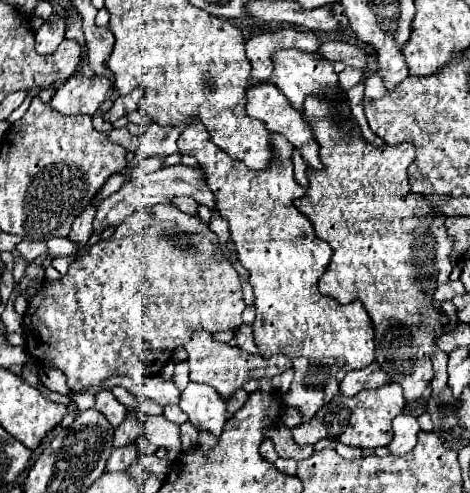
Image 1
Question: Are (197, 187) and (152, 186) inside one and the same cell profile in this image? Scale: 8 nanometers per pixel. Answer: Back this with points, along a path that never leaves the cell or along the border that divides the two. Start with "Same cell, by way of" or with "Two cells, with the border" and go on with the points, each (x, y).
Same cell, by way of (174, 187)

